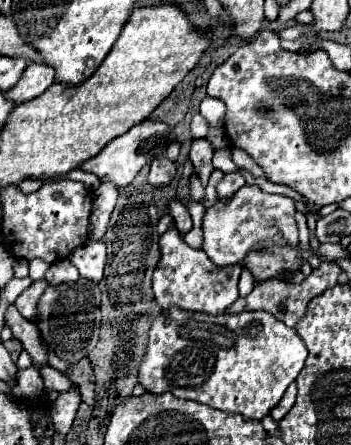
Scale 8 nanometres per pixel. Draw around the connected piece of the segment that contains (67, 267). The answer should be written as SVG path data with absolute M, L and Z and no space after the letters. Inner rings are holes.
M63 258L63 260L57 260L49 266L47 274L45 274L45 280L49 284L61 284L61 282L71 282L71 280L77 280L79 278L79 272L77 268L73 266L73 262L69 258Z

